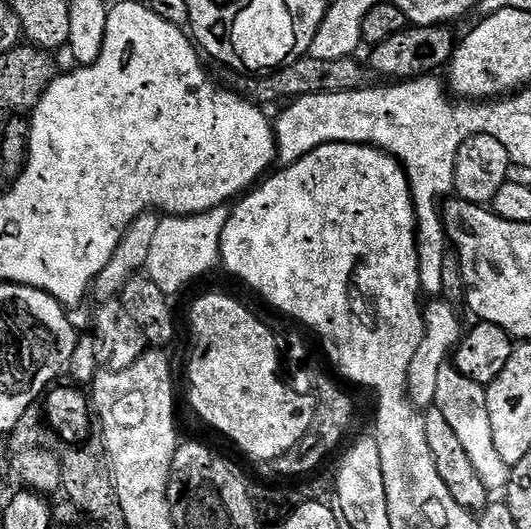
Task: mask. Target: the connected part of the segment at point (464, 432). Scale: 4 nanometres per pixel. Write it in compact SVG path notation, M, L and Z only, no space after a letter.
M446 364L439 368L439 381L435 388L433 406L439 408L442 419L451 424L455 436L459 436L467 456L471 456L475 472L479 472L479 480L483 480L490 492L501 492L506 489L511 468L503 464L503 459L499 457L499 451L495 448L495 436L491 436L491 416L487 416L485 391L486 387L475 380L467 380L467 376L460 374L456 365Z

